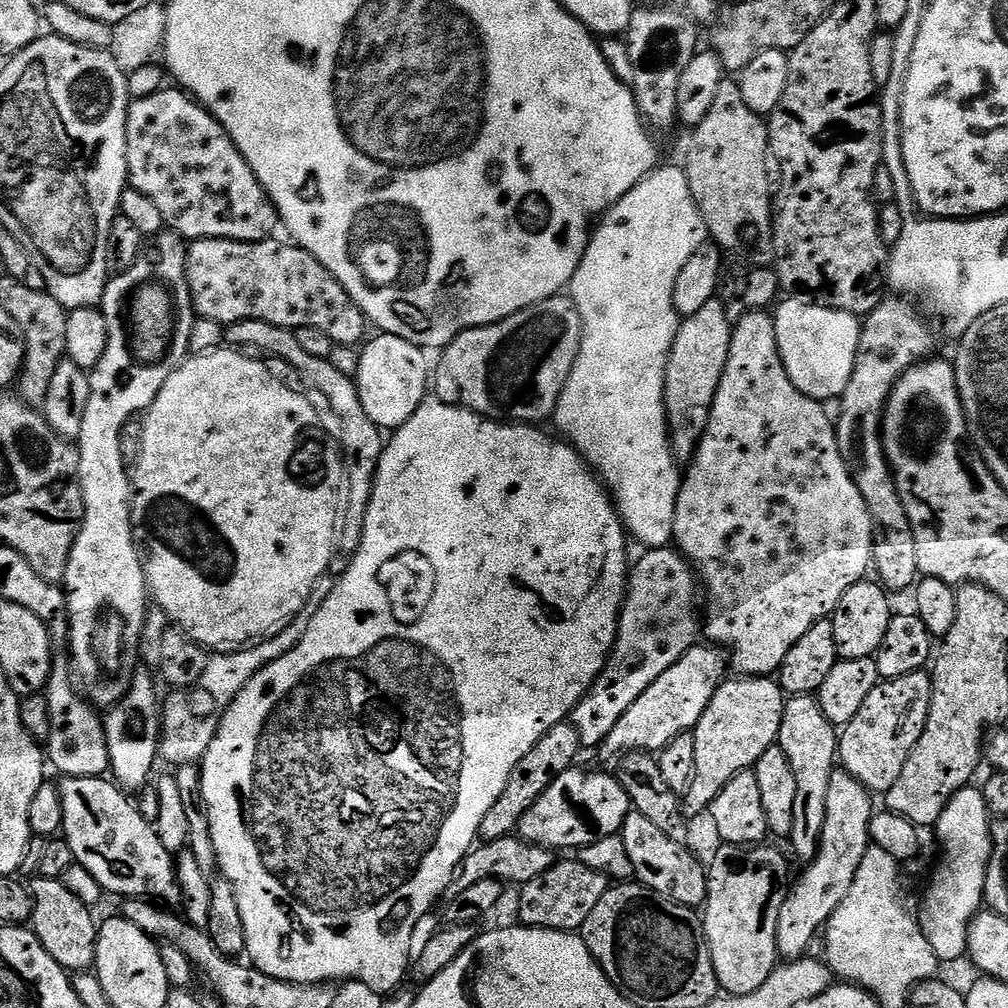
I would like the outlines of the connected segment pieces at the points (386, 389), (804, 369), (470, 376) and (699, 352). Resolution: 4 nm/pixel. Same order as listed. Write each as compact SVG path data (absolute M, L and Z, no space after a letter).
M376 334L376 337L370 340L359 349L360 361L354 377L356 389L362 398L362 410L370 414L370 422L374 422L381 430L398 430L403 424L408 423L408 419L416 415L419 404L423 402L425 396L429 395L430 360L428 364L427 358L424 357L427 356L425 349L419 348L417 344L406 342L406 338Z
M804 298L783 300L775 307L773 320L780 357L791 382L812 400L829 402L832 398L839 399L849 385L857 360L862 330L859 317L822 307Z
M568 294L551 296L510 314L505 320L466 330L439 353L440 361L434 364L434 394L442 404L455 404L490 420L539 425L539 420L547 416L549 419L555 413L558 398L580 353L583 333L576 304Z
M717 298L706 302L702 310L683 317L676 331L664 371L664 413L668 415L668 440L677 462L691 461L706 430L706 422L710 422L714 394L718 394L718 382L722 382L722 370L726 370L730 354L733 327L723 299Z

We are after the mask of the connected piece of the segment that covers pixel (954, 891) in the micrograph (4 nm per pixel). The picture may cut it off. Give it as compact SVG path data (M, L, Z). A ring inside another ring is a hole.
M969 786L959 788L950 798L946 810L934 825L934 832L940 839L940 848L944 853L932 872L932 881L924 892L924 913L919 913L920 929L926 934L926 942L934 950L934 954L945 965L952 964L955 960L965 959L969 955L968 935L970 934L972 920L978 912L985 907L984 887L986 886L986 870L992 853L992 825L988 810L988 803L984 801L984 793L979 787Z

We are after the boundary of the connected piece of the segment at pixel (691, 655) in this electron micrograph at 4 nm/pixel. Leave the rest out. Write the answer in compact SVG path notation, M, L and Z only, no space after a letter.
M697 643L695 648L674 662L674 666L670 666L670 670L666 670L666 674L662 674L662 678L658 678L658 682L654 682L654 686L650 686L650 690L646 690L646 694L642 694L626 714L622 714L622 718L618 718L618 726L614 726L604 739L602 751L613 758L626 752L659 754L667 744L674 742L674 738L678 738L678 734L695 728L706 706L710 706L710 698L714 698L729 672L730 660L725 649Z

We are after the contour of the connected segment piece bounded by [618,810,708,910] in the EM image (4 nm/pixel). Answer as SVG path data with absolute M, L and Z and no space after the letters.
M629 811L624 826L618 835L626 842L626 850L630 854L632 875L645 888L654 890L682 906L696 910L708 898L708 874L705 865L685 845L674 842L653 826L642 814Z

